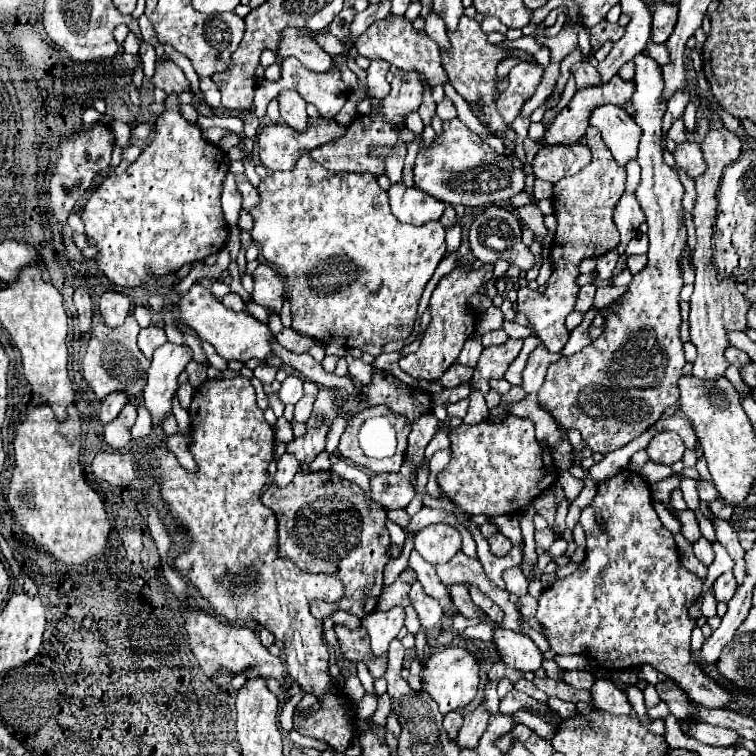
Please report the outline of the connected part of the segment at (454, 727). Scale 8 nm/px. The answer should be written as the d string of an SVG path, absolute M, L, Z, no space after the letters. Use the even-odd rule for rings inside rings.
M457 711L447 713L447 715L445 715L445 719L443 719L443 729L447 731L447 735L449 735L451 739L455 739L455 737L457 737L457 733L459 733L461 725L463 725L463 715L461 715L461 713L457 713Z

